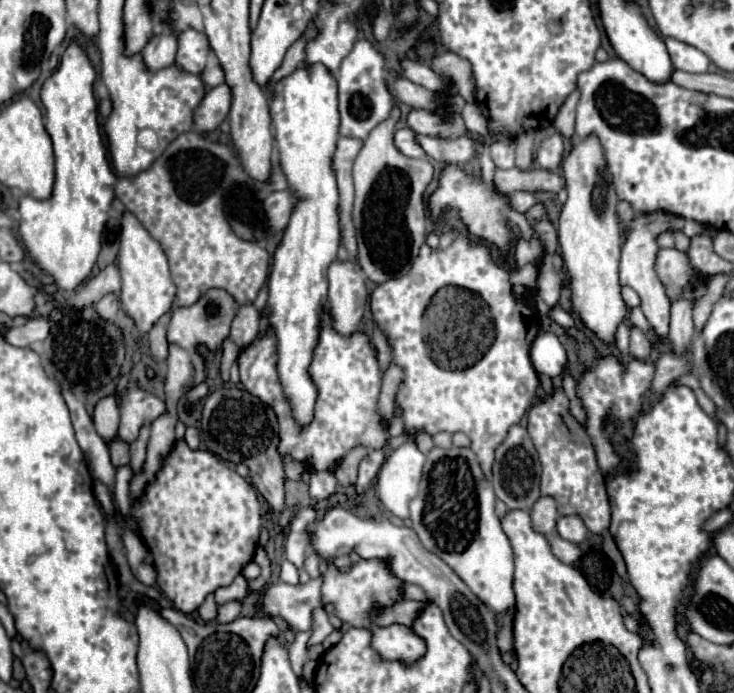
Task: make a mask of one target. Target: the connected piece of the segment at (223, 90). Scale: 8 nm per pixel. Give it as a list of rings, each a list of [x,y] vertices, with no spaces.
[[[226,83],[212,87],[202,97],[200,105],[194,109],[194,129],[198,133],[216,131],[218,125],[230,113],[230,103],[232,103],[232,91]]]

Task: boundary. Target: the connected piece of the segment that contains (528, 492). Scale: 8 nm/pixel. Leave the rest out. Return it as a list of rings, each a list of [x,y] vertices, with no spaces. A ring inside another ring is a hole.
[[[514,425],[496,451],[496,461],[494,461],[494,475],[492,475],[492,485],[494,493],[498,499],[502,499],[508,509],[530,509],[536,499],[540,497],[540,463],[538,463],[538,453],[536,447],[528,435],[528,431],[520,425]]]

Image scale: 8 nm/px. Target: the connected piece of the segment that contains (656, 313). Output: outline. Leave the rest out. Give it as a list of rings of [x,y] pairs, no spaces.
[[[642,213],[636,215],[636,219],[630,225],[632,233],[628,235],[626,243],[622,245],[622,261],[620,261],[620,283],[622,285],[630,285],[638,295],[640,295],[640,309],[644,311],[650,327],[654,329],[656,337],[660,341],[668,339],[668,323],[670,323],[670,301],[666,299],[664,287],[662,283],[658,283],[658,277],[654,275],[654,259],[658,253],[658,243],[656,243],[656,235],[668,231],[668,229],[680,229],[682,233],[686,233],[688,237],[700,235],[700,233],[708,233],[710,237],[716,235],[716,231],[712,231],[710,227],[706,227],[704,223],[698,221],[688,221],[670,213]]]

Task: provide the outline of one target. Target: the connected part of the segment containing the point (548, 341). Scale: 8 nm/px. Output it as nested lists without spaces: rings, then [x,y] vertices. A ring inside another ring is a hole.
[[[542,333],[532,343],[532,363],[538,373],[548,377],[560,377],[566,371],[568,355],[564,345],[554,333]]]

